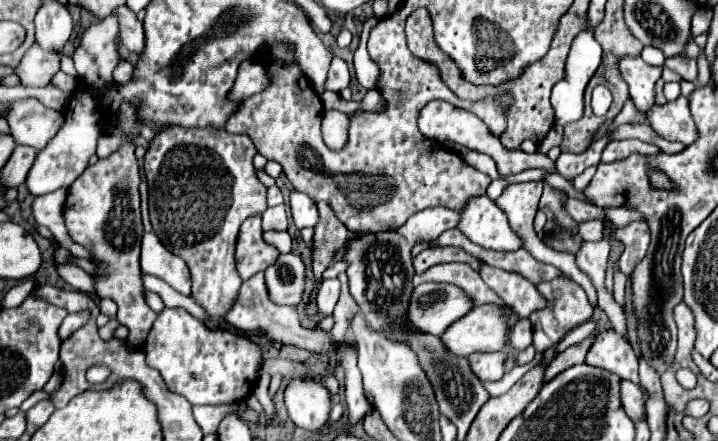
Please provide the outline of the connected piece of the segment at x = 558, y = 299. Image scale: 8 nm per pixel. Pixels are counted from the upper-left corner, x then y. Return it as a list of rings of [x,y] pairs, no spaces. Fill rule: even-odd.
[[[558,276],[554,280],[542,280],[536,288],[548,300],[548,308],[544,308],[544,312],[534,312],[530,316],[532,332],[534,332],[534,348],[536,348],[538,354],[544,354],[552,346],[556,346],[572,328],[576,328],[578,324],[590,320],[594,308],[590,306],[584,290],[578,284],[572,284],[572,280],[568,280],[564,276]]]

